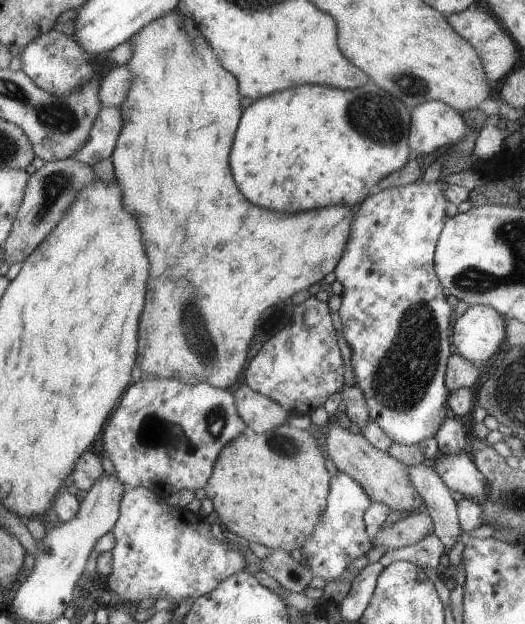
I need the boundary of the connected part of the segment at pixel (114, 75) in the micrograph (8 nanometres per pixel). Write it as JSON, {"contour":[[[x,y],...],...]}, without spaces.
{"contour":[[[127,64],[110,69],[99,81],[98,98],[102,108],[117,107],[125,101],[131,87],[131,73]]]}

